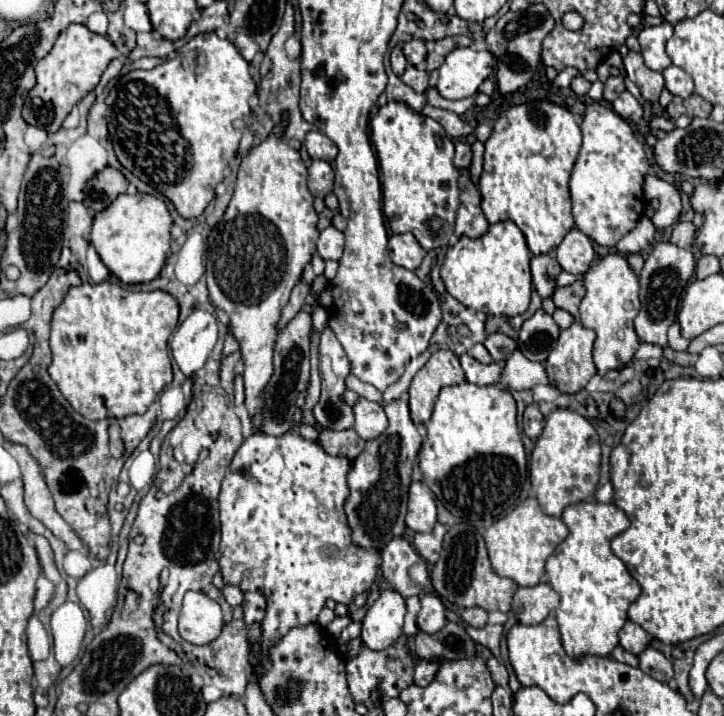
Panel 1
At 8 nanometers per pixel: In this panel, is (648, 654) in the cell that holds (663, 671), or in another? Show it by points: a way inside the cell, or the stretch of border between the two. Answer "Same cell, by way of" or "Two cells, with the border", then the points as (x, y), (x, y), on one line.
Same cell, by way of (656, 665)

